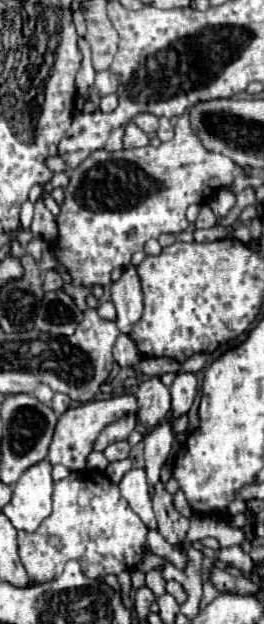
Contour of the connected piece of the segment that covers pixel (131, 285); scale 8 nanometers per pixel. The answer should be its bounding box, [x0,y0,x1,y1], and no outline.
[111,264,143,334]

